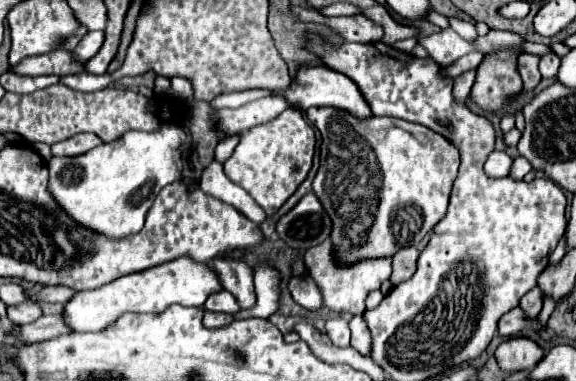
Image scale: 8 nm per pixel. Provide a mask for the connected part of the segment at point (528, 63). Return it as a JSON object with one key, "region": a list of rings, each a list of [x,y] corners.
{"region":[[[520,54],[518,58],[518,72],[524,80],[524,90],[532,90],[540,82],[540,72],[538,72],[538,62],[540,56],[534,54]]]}

